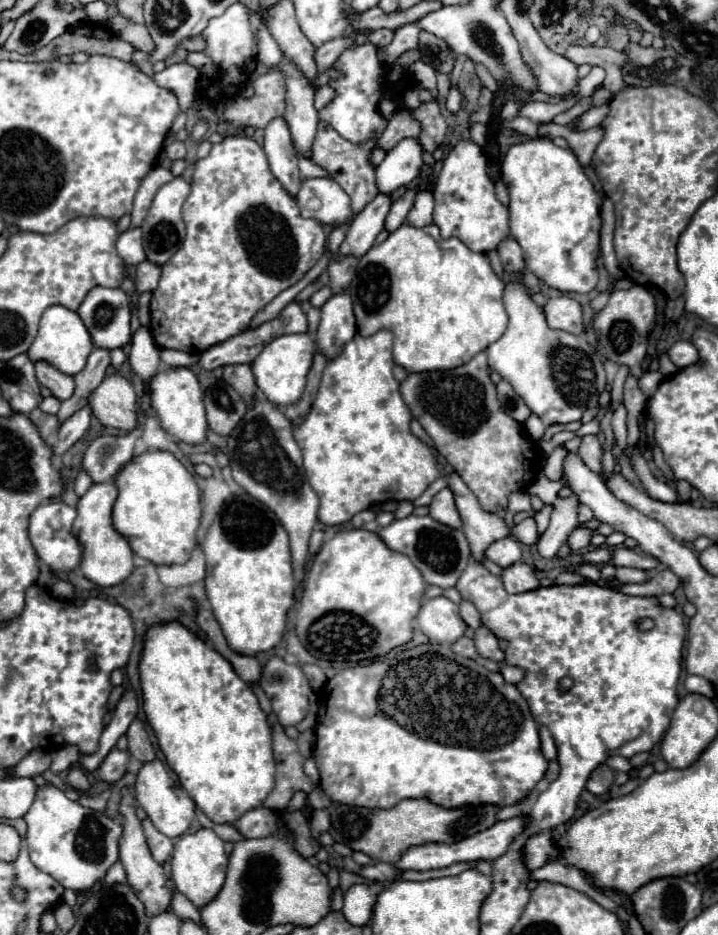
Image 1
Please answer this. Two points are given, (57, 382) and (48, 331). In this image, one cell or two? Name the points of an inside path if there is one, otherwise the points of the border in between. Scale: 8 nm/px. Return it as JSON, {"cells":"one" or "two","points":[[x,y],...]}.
{"cells":"two","points":[[34,362],[46,361],[49,365],[56,367],[61,373],[74,376]]}

